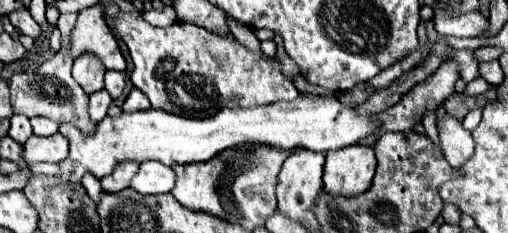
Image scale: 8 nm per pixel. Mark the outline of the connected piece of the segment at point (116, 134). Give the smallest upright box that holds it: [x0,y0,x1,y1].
[57,96,375,182]

